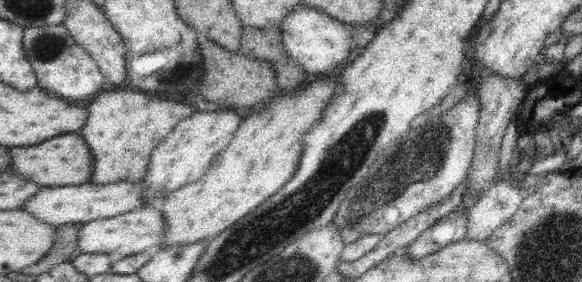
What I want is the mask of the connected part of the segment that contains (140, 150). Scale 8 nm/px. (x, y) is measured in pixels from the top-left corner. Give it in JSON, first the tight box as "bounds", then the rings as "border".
{"bounds":[79,86,196,184],"border":[[[125,86],[111,91],[100,91],[89,103],[86,121],[79,130],[92,154],[92,175],[90,184],[116,183],[117,181],[140,182],[152,149],[156,147],[184,118],[190,117],[196,109],[176,103],[162,101],[153,94]]]}

